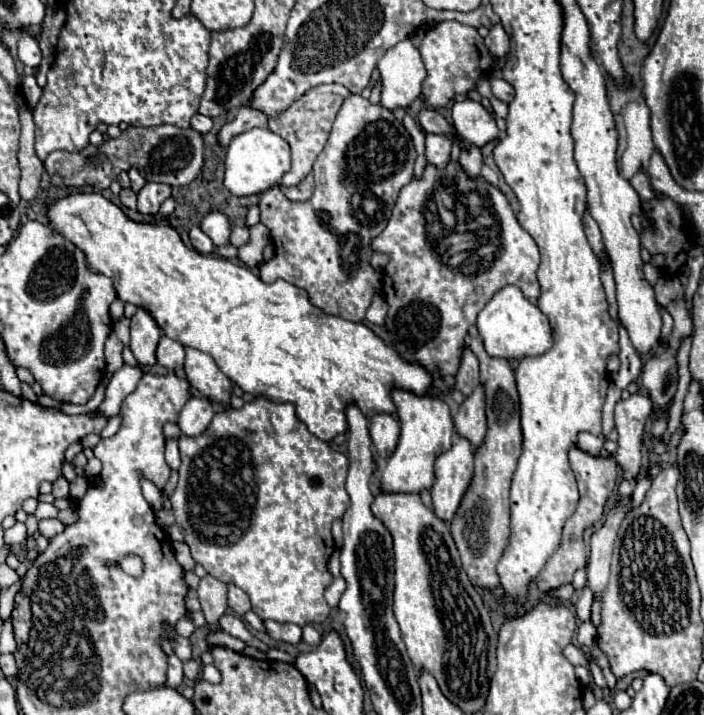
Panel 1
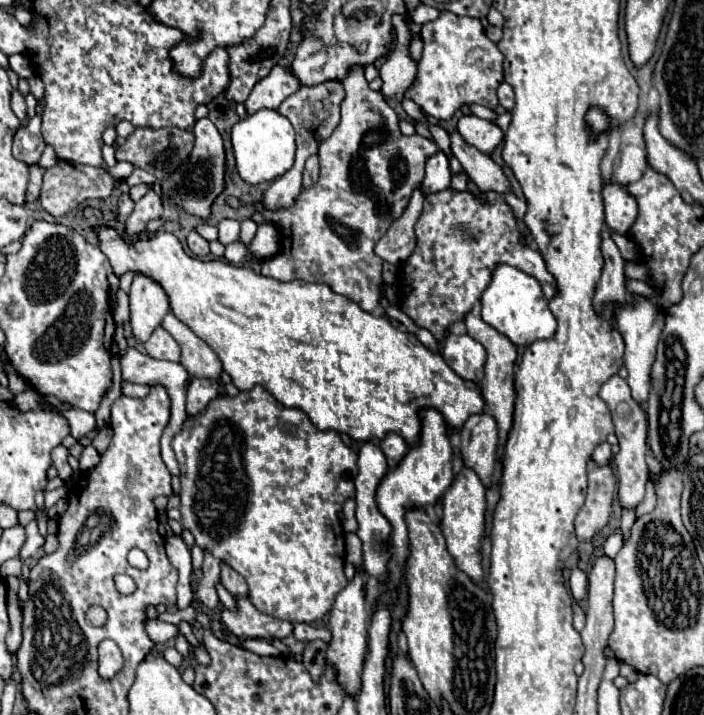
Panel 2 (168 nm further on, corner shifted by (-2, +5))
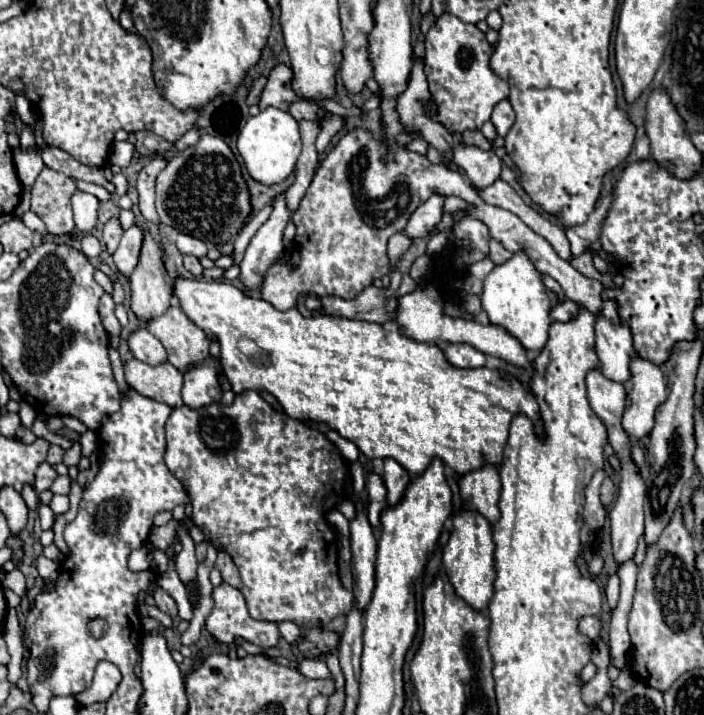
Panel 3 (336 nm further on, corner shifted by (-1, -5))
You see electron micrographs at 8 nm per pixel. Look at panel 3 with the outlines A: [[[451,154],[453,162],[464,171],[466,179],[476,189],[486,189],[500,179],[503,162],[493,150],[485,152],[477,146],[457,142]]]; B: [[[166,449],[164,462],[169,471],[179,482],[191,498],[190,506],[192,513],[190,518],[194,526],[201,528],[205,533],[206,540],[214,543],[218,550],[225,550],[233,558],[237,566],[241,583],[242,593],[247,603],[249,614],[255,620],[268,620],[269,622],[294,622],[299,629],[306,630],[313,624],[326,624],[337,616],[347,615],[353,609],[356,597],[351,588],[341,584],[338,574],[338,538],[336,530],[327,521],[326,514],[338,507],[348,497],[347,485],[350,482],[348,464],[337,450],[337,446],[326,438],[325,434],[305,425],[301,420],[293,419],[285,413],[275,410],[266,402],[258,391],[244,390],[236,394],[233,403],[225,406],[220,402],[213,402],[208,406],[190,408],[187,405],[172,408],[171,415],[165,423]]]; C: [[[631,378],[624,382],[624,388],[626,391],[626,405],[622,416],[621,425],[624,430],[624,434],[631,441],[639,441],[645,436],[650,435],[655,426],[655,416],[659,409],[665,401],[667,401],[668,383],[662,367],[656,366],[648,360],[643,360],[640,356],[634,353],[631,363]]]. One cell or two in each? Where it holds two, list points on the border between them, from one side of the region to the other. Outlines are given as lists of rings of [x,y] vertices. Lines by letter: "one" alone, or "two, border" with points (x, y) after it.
A: one
B: one
C: one

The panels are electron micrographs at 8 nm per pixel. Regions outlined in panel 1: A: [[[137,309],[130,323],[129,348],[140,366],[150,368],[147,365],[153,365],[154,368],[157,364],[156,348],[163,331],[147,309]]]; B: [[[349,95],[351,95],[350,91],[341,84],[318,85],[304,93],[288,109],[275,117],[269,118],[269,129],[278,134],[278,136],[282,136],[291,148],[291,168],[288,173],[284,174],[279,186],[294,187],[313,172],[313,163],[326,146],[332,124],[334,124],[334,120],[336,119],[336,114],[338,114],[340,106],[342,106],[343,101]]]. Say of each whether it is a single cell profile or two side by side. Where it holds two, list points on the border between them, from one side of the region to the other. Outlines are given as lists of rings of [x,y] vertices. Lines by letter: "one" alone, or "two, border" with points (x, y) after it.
A: one
B: one

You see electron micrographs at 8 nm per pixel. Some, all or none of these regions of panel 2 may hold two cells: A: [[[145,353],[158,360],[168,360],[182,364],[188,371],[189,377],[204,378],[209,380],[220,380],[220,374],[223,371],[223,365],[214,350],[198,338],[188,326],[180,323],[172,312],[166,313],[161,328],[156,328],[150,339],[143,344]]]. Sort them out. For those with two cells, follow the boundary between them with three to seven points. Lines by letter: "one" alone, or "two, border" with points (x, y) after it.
A: two, border (162, 327), (179, 346), (179, 362)

